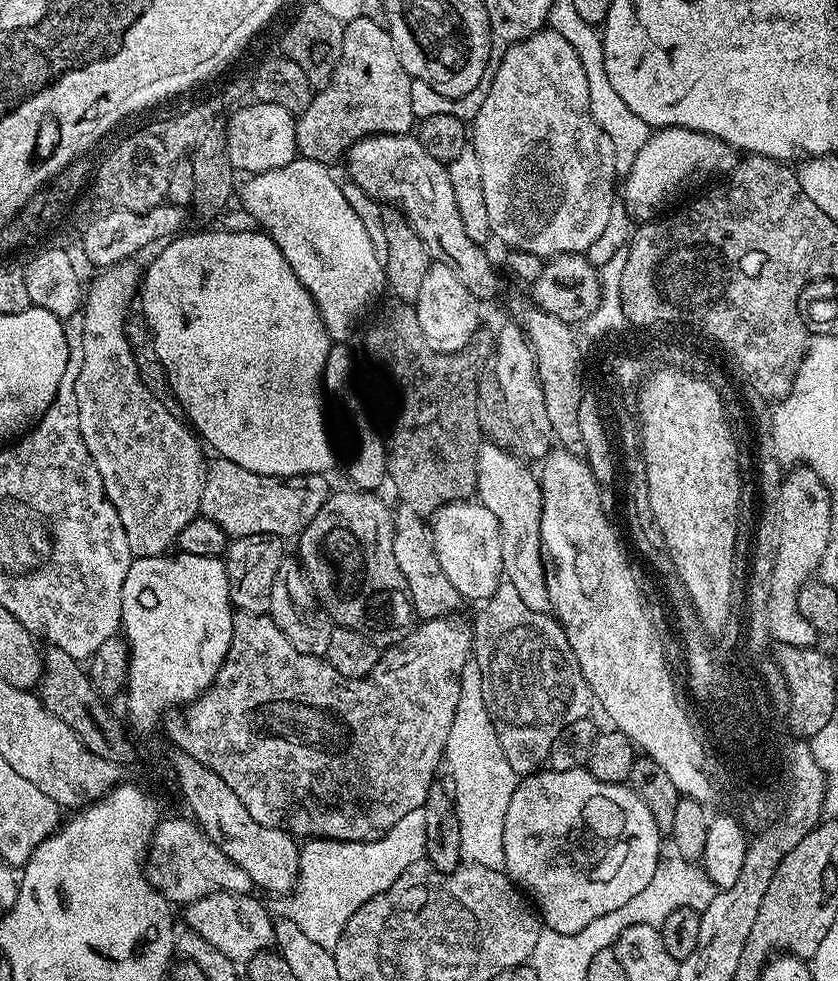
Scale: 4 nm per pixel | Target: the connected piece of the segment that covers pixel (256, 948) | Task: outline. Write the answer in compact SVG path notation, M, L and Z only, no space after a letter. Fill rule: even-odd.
M212 892L209 896L198 898L192 904L183 909L184 920L187 931L198 934L214 946L214 950L222 950L226 958L237 962L247 962L254 958L254 954L267 952L274 944L274 920L267 907L260 905L258 901L251 900L253 897L248 894L237 894L234 892Z

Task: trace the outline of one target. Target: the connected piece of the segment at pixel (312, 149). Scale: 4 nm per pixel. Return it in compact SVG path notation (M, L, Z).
M359 16L344 25L342 54L332 77L296 116L296 151L301 157L332 166L360 139L372 135L409 135L417 123L412 109L413 79L402 66L387 27L370 16Z

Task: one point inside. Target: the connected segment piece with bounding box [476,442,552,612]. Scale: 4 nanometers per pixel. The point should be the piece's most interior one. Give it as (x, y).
(507, 488)

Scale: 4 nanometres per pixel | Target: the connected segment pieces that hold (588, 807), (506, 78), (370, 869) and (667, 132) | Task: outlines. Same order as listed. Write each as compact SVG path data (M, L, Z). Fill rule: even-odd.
M587 767L566 770L565 772L537 770L532 775L523 777L517 783L514 794L510 798L510 806L506 806L506 826L502 830L503 871L517 888L531 897L534 904L534 899L536 899L537 905L535 904L535 907L538 909L539 919L545 929L558 934L574 934L578 930L582 930L582 926L590 926L590 922L594 922L594 918L602 918L602 914L610 914L614 910L618 910L618 906L626 906L626 902L630 902L630 898L634 898L634 894L638 894L644 889L662 858L660 836L662 836L662 830L656 825L654 814L650 814L646 802L642 802L642 798L638 798L638 794L634 794L627 783L598 782L598 778L594 778L588 773Z
M551 30L538 31L530 38L507 48L504 57L495 68L490 90L486 94L486 102L482 102L475 120L470 124L470 146L478 154L478 167L482 169L482 196L486 198L486 214L490 217L492 236L500 239L505 244L505 249L515 250L520 254L529 252L532 256L551 258L558 255L587 253L588 248L594 245L599 234L605 229L606 222L610 219L610 210L613 204L617 203L618 173L614 158L614 142L606 138L606 134L590 114L590 92L586 82L586 70L582 70L582 62L574 46L570 46L570 42L562 38L562 34Z
M423 808L412 810L409 814L406 814L401 821L396 822L386 832L382 839L358 843L325 840L323 838L309 839L300 848L299 874L296 876L293 891L286 897L275 899L278 901L273 905L271 904L271 913L294 922L310 942L315 942L323 949L333 951L337 946L337 940L341 936L346 922L350 920L353 914L370 898L376 897L380 892L384 892L392 886L410 866L425 859L425 848L426 814Z
M661 128L649 135L646 146L638 150L638 158L630 166L630 170L622 180L622 203L633 221L647 222L657 219L669 207L671 200L676 200L687 188L708 180L711 176L723 177L732 171L738 163L737 149L725 142L714 138L705 132L698 130L686 130L685 128Z

